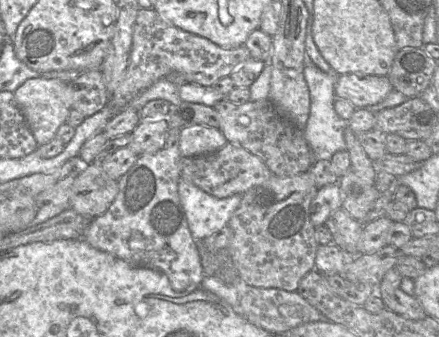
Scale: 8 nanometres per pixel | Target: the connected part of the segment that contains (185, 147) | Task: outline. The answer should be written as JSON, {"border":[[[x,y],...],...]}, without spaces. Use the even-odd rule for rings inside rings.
{"border":[[[192,125],[180,131],[179,148],[182,157],[194,157],[221,149],[227,140],[223,133],[214,127]]]}

